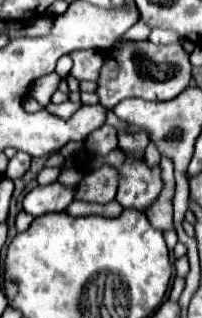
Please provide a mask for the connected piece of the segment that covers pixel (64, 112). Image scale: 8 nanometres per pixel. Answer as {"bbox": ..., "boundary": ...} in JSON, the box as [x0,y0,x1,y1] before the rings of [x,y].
{"bbox":[46,100,82,118],"boundary":[[[66,100],[66,102],[62,102],[62,104],[48,104],[46,106],[46,110],[50,112],[50,114],[54,114],[54,116],[60,116],[60,118],[70,118],[78,108],[82,106],[82,102],[78,102],[78,104],[74,104],[74,102],[70,102],[70,100]]]}

